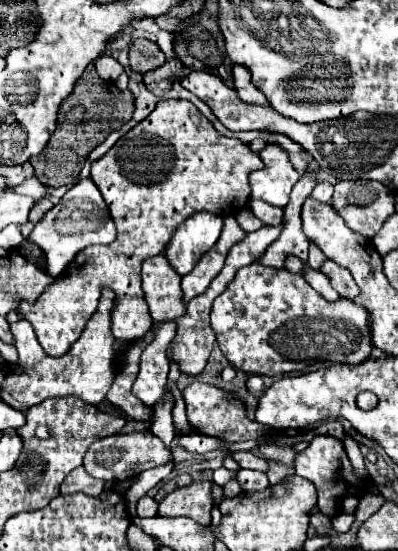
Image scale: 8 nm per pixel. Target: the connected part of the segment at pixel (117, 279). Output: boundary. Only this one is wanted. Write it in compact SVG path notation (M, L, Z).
M159 100L155 110L143 122L139 122L125 136L121 136L103 158L91 162L91 180L95 182L109 206L111 220L117 228L117 238L111 244L89 246L87 250L79 252L75 260L67 266L67 270L59 278L55 278L55 282L49 284L35 302L21 300L19 304L19 314L29 320L43 350L49 356L61 356L71 348L71 344L85 330L89 318L97 312L103 288L111 288L115 292L115 302L111 308L113 336L123 342L135 342L143 338L143 334L147 334L147 330L153 326L153 318L141 290L141 264L147 258L163 252L167 242L171 240L171 234L187 218L191 218L191 214L239 214L249 198L249 172L259 168L263 168L261 156L253 152L249 144L237 138L221 136L215 126L197 110L195 104L187 100Z

